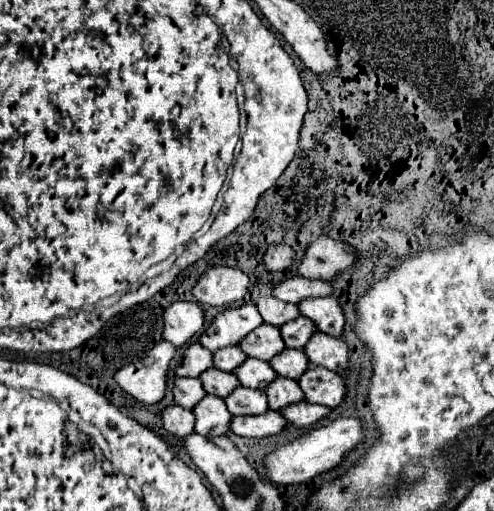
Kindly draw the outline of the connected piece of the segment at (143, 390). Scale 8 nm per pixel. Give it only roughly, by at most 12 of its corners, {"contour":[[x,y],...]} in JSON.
{"contour":[[161,341],[115,381],[145,405],[165,397],[175,345]]}

